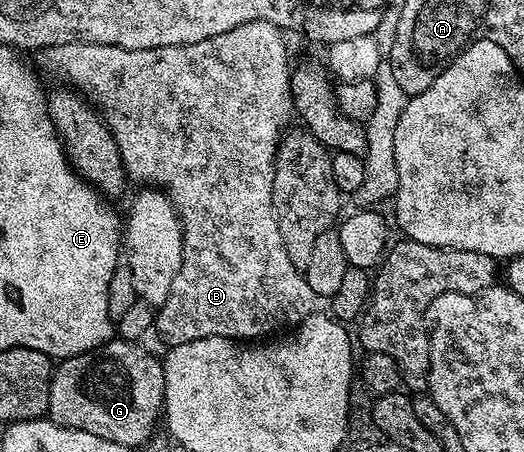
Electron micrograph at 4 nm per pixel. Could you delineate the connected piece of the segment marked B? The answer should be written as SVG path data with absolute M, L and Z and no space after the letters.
M250 21L194 45L122 49L67 43L39 52L40 63L50 74L79 91L100 112L118 141L129 180L163 191L178 213L184 230L184 260L154 324L165 344L177 347L202 337L260 341L295 327L317 310L318 296L304 280L304 272L294 269L282 245L272 204L276 149L289 126L288 118L294 115L292 67L284 39L285 32L270 21Z

